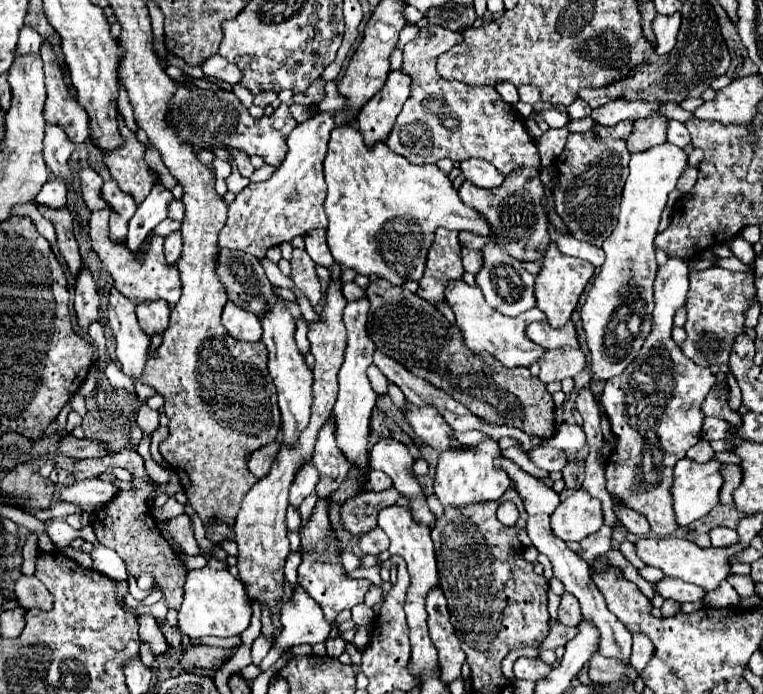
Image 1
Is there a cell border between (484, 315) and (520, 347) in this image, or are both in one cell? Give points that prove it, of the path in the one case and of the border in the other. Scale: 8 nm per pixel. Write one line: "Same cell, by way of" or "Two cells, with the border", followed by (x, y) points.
Same cell, by way of (498, 330)

